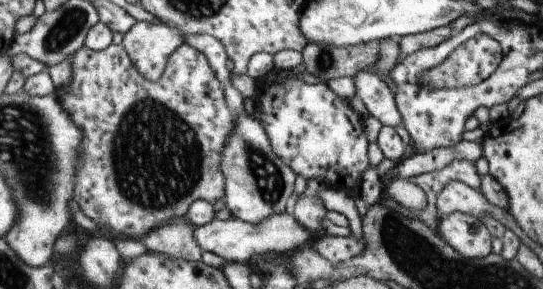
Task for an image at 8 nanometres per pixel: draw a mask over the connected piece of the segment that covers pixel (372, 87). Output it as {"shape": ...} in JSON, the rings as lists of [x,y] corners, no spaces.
{"shape":[[[359,70],[353,76],[354,97],[366,109],[369,116],[378,119],[382,126],[404,127],[393,94],[379,75],[369,70]]]}

